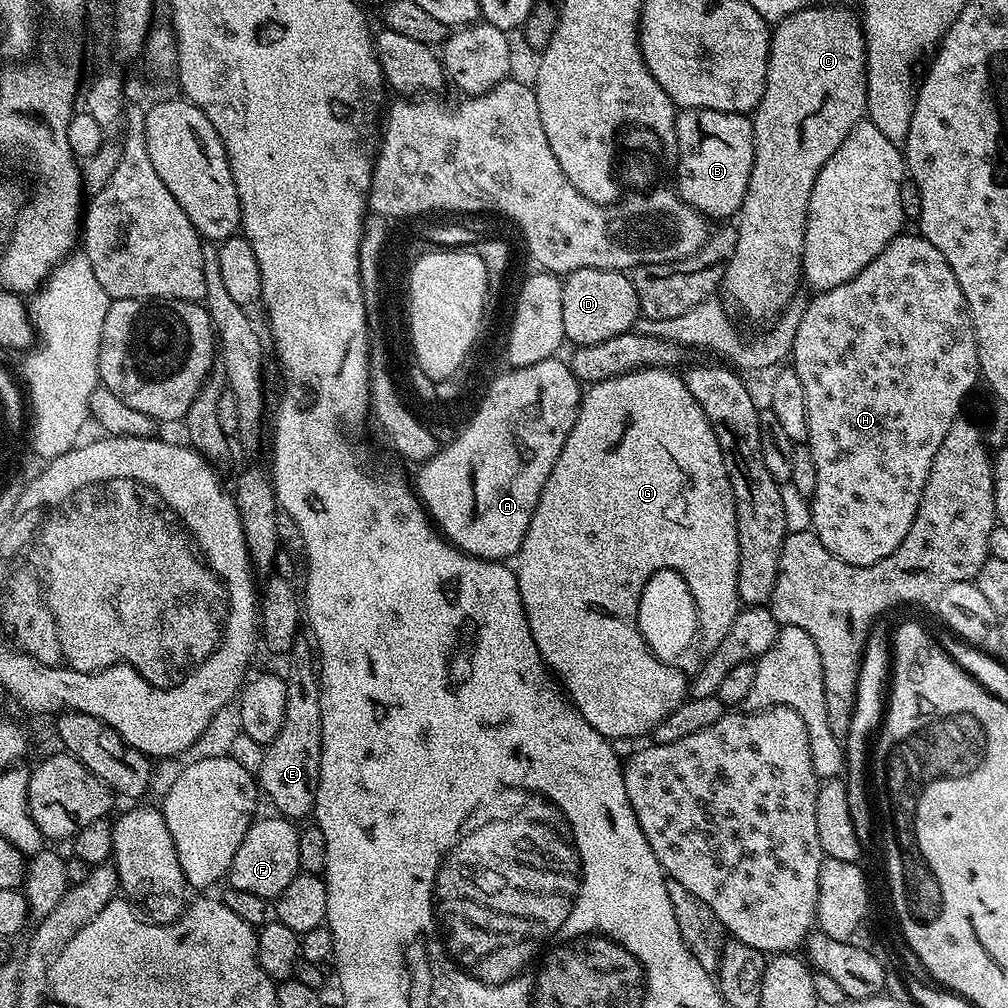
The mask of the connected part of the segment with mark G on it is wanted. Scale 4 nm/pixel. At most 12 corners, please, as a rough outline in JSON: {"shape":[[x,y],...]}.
{"shape":[[683,375],[591,385],[514,560],[582,718],[690,692],[636,615],[663,568],[711,650],[736,503]]}

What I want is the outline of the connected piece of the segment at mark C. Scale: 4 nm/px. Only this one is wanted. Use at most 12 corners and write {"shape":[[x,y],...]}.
{"shape":[[853,9],[771,29],[725,292],[797,299],[810,190],[868,111]]}

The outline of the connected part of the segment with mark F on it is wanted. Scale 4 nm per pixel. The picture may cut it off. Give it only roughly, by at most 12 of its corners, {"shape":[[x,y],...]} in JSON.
{"shape":[[279,814],[253,819],[231,887],[275,901],[300,872],[300,834]]}

